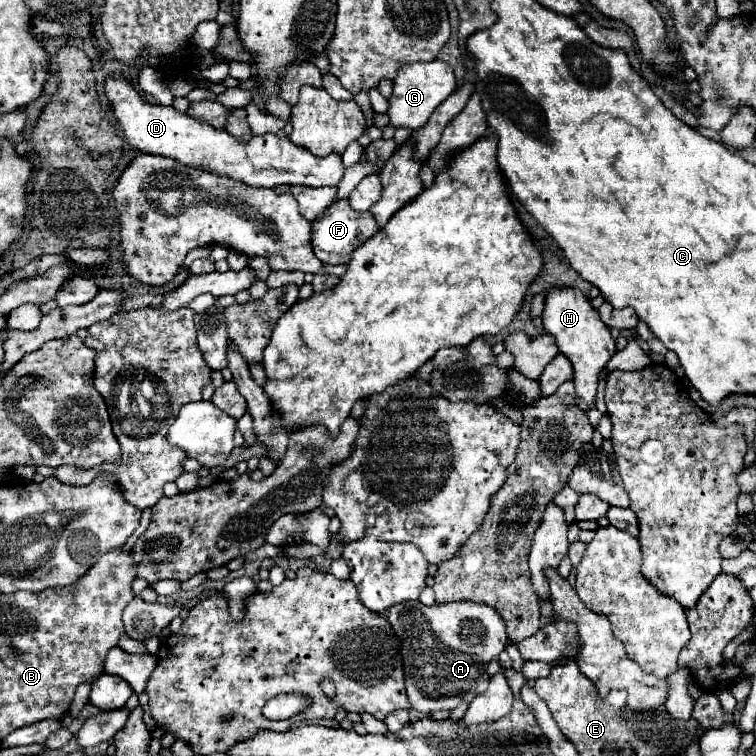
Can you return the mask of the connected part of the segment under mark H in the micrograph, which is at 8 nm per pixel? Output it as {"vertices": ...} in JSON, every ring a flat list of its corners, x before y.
{"vertices":[[549,286,545,294,545,308,543,308,541,320,543,320,545,332,555,336,559,352,565,354,573,364,573,382,575,382,579,408,583,410,593,408,599,372,615,354,615,340,611,336,611,330,601,322,589,298,579,288,571,288,571,286,561,286,561,288]]}

